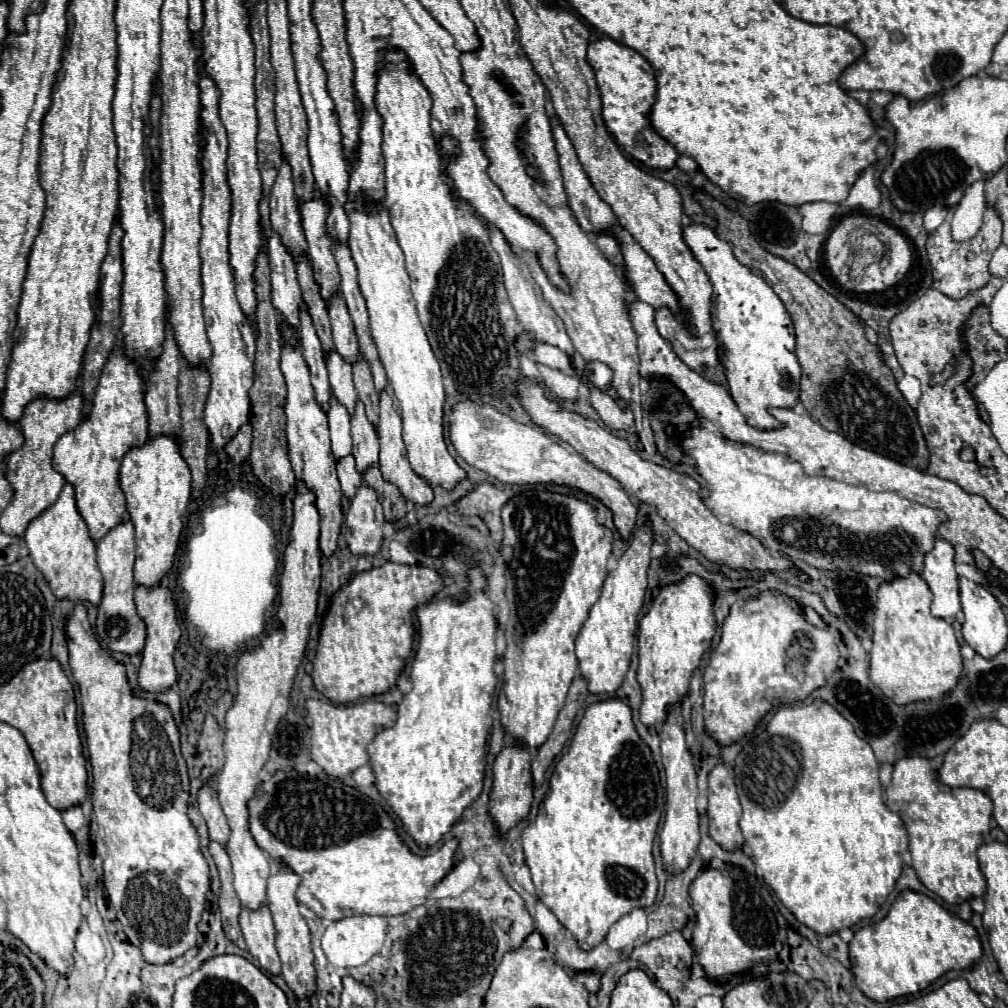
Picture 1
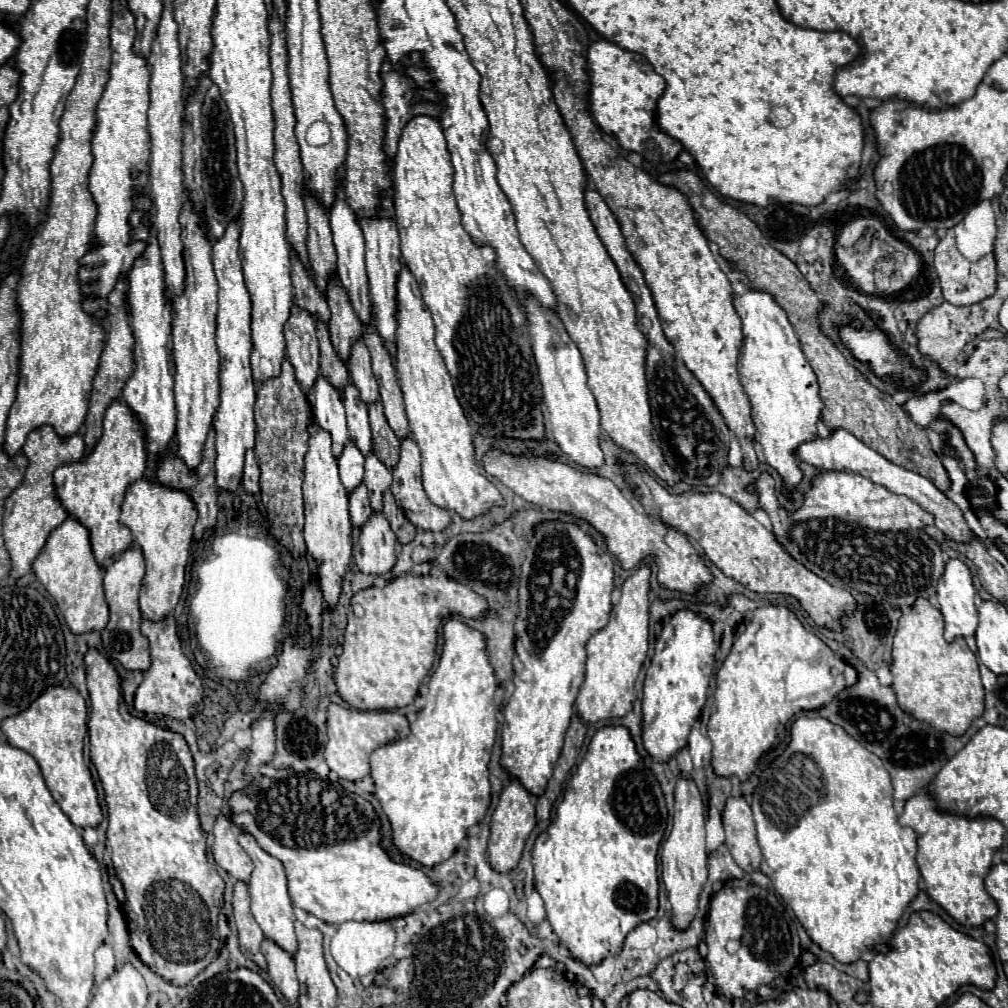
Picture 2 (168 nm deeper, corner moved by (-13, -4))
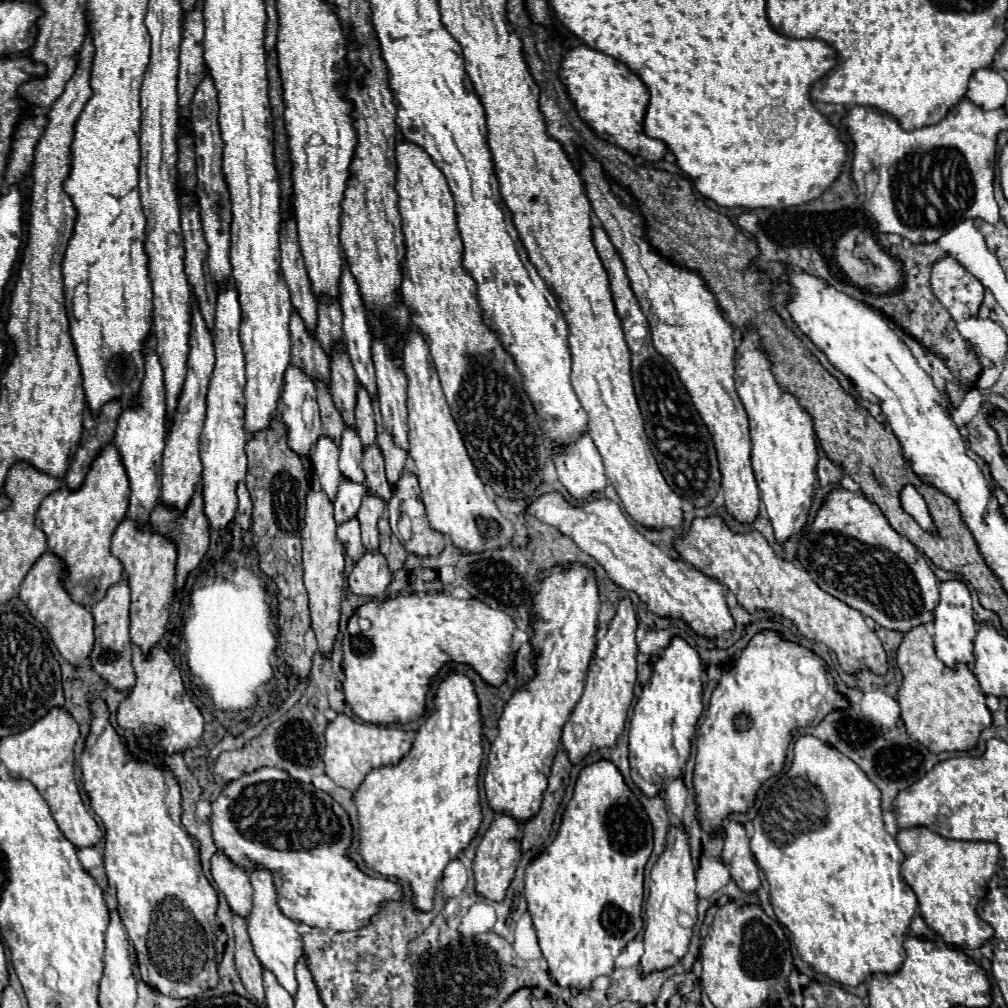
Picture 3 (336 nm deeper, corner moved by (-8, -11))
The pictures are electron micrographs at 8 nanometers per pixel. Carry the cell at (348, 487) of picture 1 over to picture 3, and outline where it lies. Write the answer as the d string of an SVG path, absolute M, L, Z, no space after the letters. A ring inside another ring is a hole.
M347 520L345 524L341 524L337 528L337 538L345 546L345 552L353 562L357 562L365 554L365 548L361 544L361 530L359 530L357 520Z

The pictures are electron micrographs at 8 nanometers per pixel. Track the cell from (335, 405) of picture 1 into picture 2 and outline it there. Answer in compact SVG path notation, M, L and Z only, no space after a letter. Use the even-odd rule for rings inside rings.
M348 439L344 445L342 455L338 457L338 467L340 467L340 479L346 487L346 491L352 491L362 483L364 477L364 455L356 447L354 439Z

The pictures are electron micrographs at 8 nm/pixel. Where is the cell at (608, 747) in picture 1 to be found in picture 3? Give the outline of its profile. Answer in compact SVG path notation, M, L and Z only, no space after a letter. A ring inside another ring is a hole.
M605 760L583 768L575 784L575 794L563 814L557 838L525 870L523 896L527 900L527 910L543 958L549 964L549 974L561 988L587 992L597 976L613 972L615 958L641 930L643 868L649 860L651 848L653 830L649 828L649 818L635 794L627 788L619 768Z

